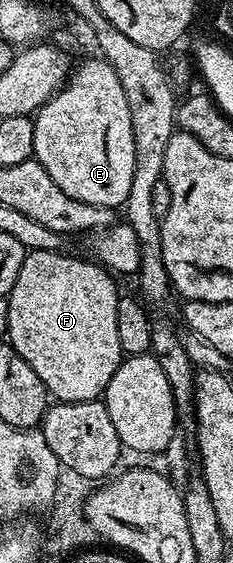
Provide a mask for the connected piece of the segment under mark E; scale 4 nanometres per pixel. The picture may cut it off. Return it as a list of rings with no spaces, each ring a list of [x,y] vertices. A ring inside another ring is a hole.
[[[102,57],[94,58],[85,60],[80,67],[78,64],[74,68],[73,74],[68,78],[63,90],[51,96],[38,111],[34,112],[35,132],[33,133],[33,145],[35,146],[35,153],[33,158],[43,166],[45,173],[49,173],[49,177],[53,177],[53,181],[57,181],[60,189],[65,189],[65,193],[69,193],[69,197],[73,197],[77,201],[85,201],[89,205],[119,209],[126,204],[129,197],[129,185],[133,185],[133,165],[135,164],[133,121],[129,113],[129,101],[125,101],[125,89],[121,89],[121,81],[117,77],[117,73],[107,64],[106,59]]]

